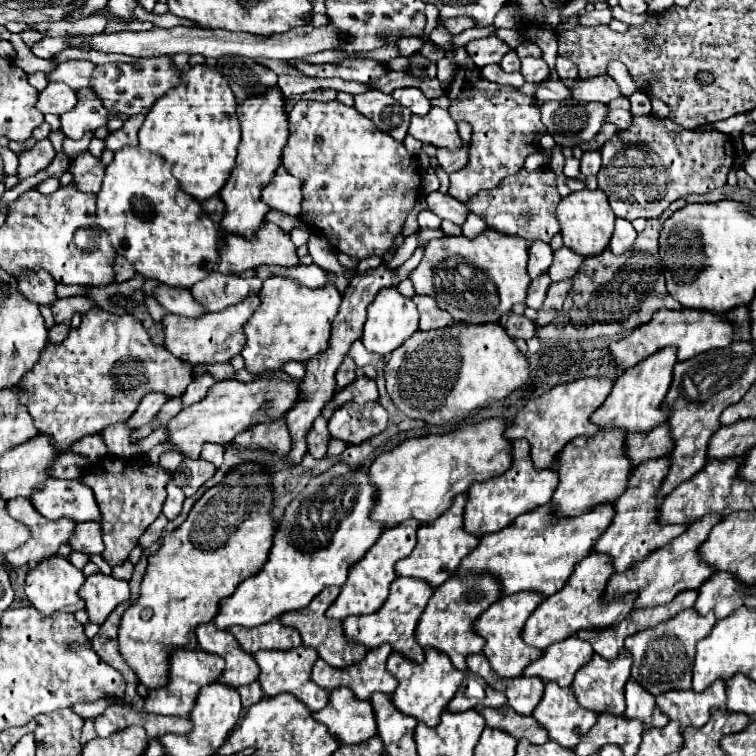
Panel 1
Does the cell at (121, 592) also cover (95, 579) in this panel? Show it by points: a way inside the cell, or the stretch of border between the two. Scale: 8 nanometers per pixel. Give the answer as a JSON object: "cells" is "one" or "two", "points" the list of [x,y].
{"cells":"one","points":[[118,589]]}

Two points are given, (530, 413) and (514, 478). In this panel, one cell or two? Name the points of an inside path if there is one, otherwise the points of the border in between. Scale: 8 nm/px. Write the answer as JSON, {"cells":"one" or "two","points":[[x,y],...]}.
{"cells":"two","points":[[513,441],[522,439],[524,437],[530,443],[530,456],[531,461],[533,461],[534,463],[535,469],[553,469]]}

